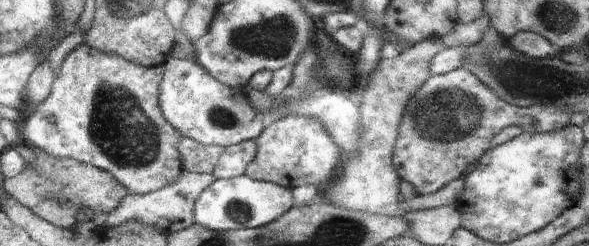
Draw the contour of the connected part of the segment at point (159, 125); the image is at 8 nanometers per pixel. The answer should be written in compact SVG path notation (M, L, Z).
M82 43L66 56L62 65L57 69L55 82L48 97L36 109L27 112L26 120L21 124L19 141L33 149L38 148L44 150L54 157L69 157L107 171L132 194L144 195L145 193L171 186L181 178L183 172L182 155L179 153L178 146L183 137L179 131L176 131L174 126L171 126L167 122L167 118L163 116L163 112L160 113L162 109L158 95L160 93L160 79L164 76L162 75L162 71L164 71L162 65L152 67L139 66L120 57L118 54L106 54L104 51L94 49L92 46Z

